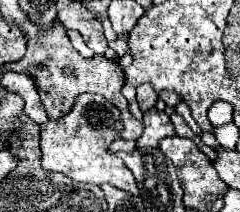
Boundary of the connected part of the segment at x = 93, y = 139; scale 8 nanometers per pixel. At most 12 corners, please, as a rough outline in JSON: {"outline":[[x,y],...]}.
{"outline":[[82,94],[40,130],[42,168],[140,190],[110,152],[120,110]]}

